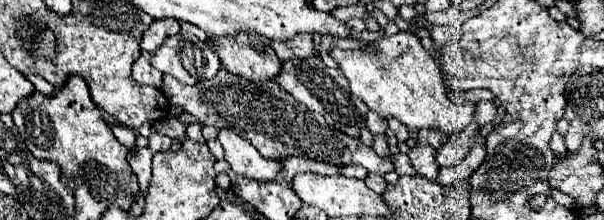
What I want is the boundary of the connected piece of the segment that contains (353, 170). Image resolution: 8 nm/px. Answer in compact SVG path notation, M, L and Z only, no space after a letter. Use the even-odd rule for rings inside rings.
M348 165L342 168L342 175L349 178L356 178L364 180L368 174L368 171L360 165Z

